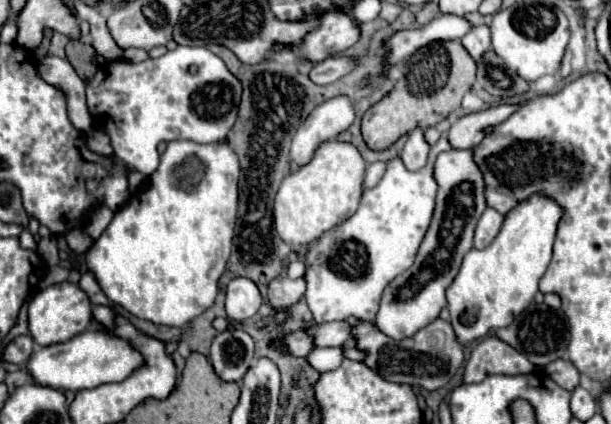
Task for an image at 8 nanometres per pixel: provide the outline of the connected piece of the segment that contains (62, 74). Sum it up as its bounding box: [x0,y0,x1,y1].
[37,56,94,132]

